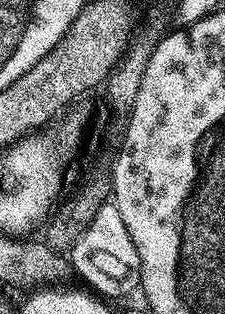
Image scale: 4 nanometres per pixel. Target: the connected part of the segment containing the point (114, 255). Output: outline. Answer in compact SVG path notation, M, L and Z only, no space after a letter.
M112 202L99 206L91 224L75 242L68 252L68 259L73 271L99 297L126 296L142 283L140 270L140 254L136 254L136 246L132 243L132 234L128 234L128 226L124 226L124 218L120 218L120 210Z

